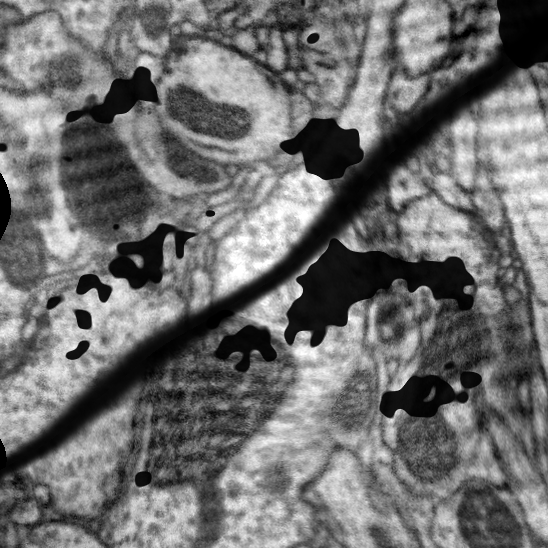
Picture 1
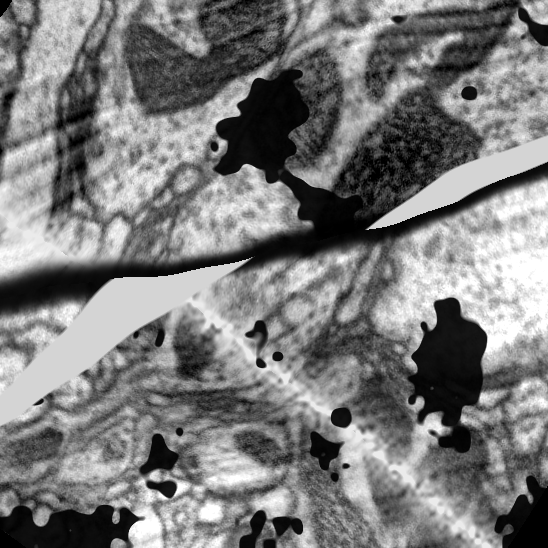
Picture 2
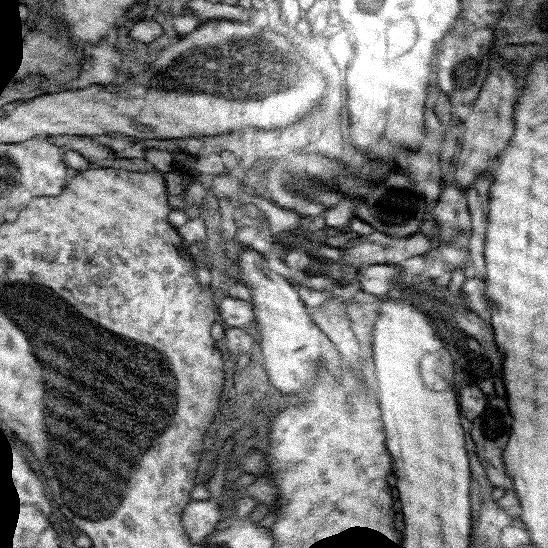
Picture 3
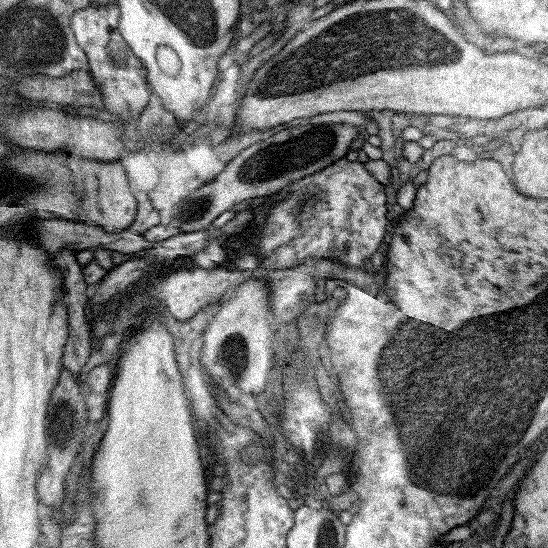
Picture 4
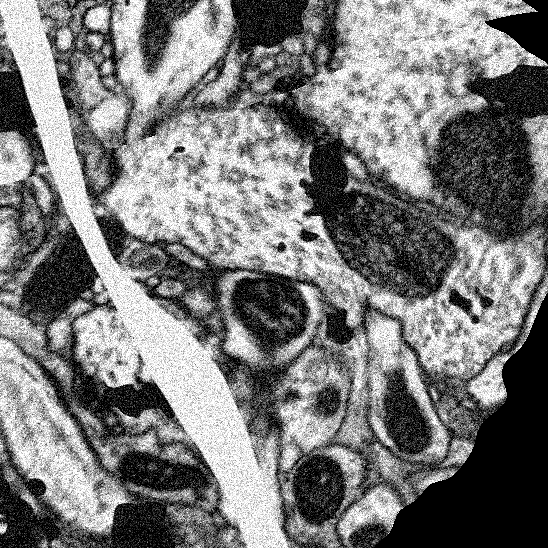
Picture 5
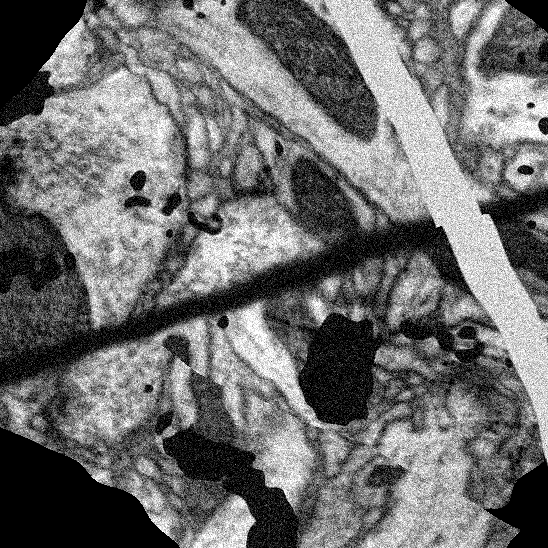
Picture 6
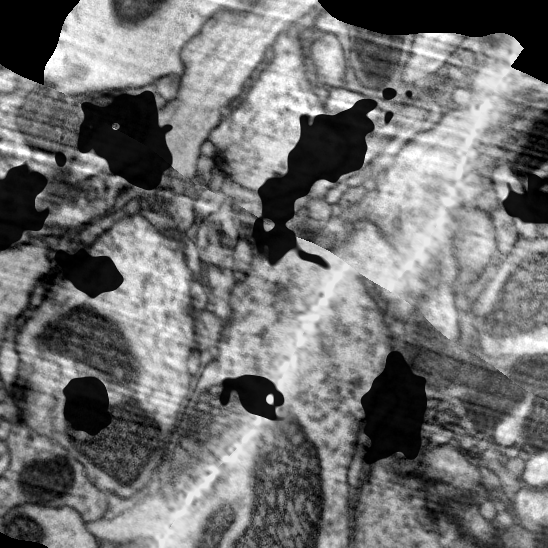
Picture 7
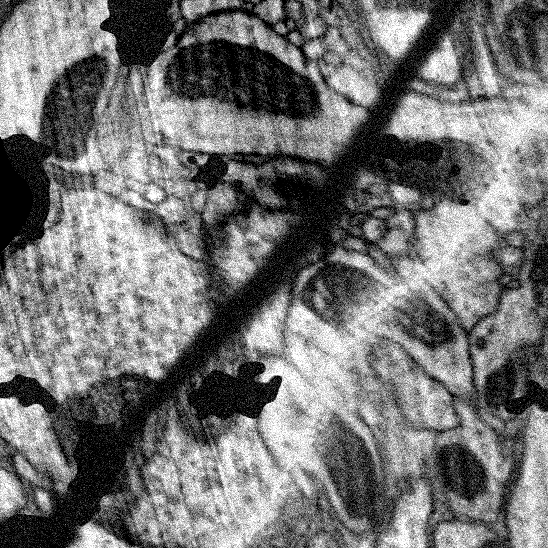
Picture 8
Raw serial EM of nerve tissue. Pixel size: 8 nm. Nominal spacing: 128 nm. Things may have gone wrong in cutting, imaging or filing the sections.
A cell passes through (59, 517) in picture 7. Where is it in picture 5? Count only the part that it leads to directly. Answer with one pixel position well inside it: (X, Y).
(375, 531)

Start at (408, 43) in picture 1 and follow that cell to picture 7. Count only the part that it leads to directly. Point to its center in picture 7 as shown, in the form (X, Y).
(327, 56)

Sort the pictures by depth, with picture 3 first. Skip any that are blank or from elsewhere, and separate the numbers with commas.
3, 4, 6, 8, 5, 1, 2, 7

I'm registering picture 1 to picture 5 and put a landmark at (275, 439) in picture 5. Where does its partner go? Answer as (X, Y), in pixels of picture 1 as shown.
(472, 419)

